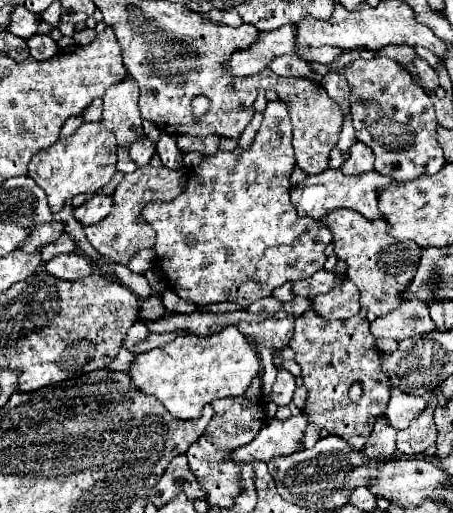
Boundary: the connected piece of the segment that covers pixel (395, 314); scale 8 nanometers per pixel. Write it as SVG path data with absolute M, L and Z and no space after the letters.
M408 299L388 315L374 319L370 323L370 331L372 335L376 335L376 339L390 337L390 339L402 341L414 335L436 331L436 323L432 323L424 301Z

